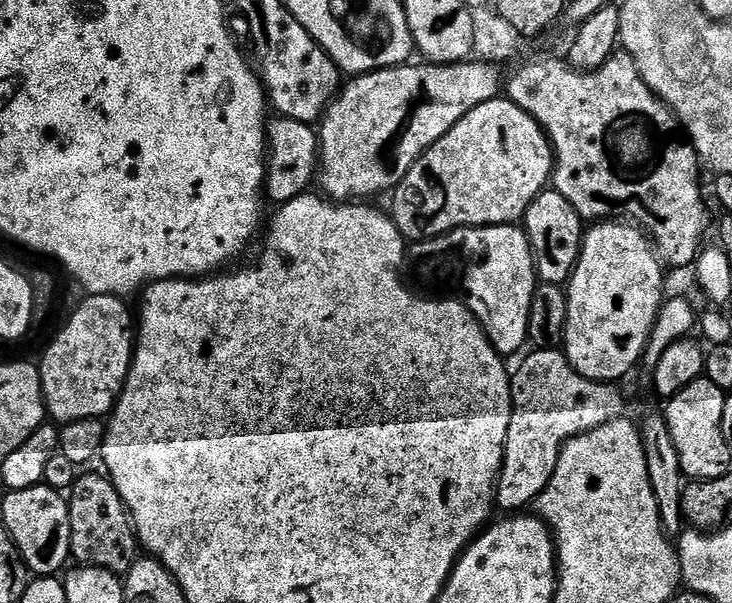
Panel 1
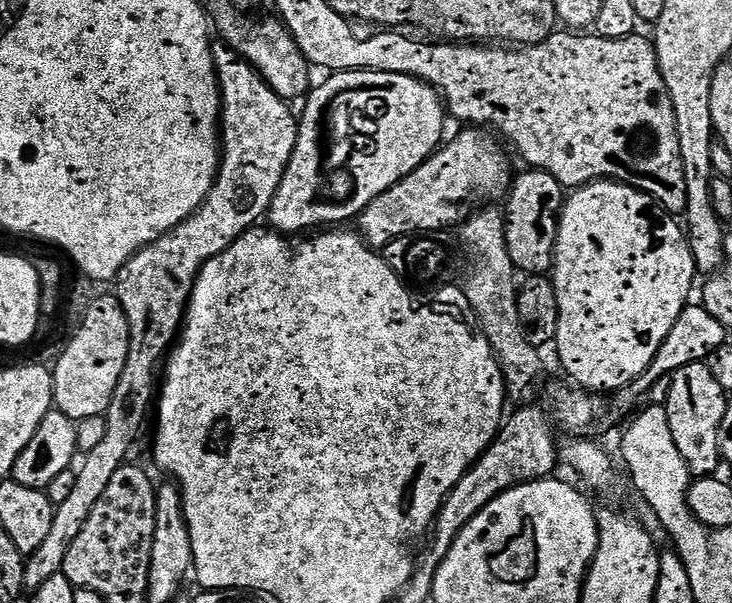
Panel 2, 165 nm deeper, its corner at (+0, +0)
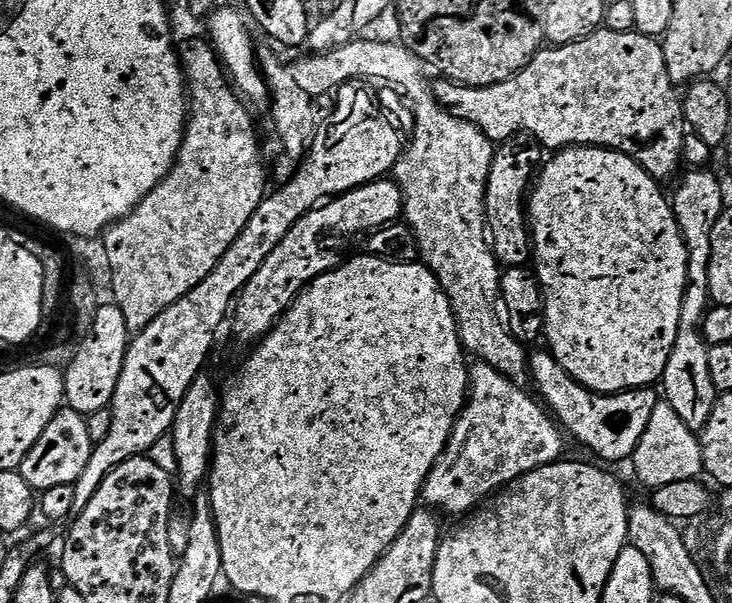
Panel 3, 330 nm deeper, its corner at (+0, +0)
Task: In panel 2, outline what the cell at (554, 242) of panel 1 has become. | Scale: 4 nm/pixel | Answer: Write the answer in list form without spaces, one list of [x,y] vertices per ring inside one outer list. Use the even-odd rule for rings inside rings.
[[[524,170],[513,179],[507,193],[508,205],[503,205],[504,237],[512,265],[517,273],[542,276],[551,273],[556,258],[556,235],[560,229],[560,214],[564,211],[566,190],[548,172]]]

